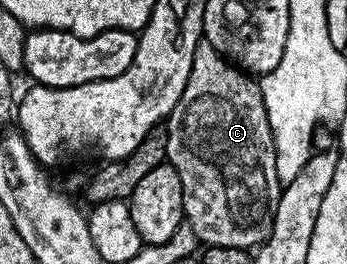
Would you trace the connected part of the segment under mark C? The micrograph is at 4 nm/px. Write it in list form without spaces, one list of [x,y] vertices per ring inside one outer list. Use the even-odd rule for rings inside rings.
[[[202,41],[195,49],[191,77],[187,77],[183,97],[179,97],[163,130],[167,137],[165,158],[179,177],[187,227],[205,242],[206,248],[260,247],[273,228],[283,186],[277,180],[275,141],[267,121],[260,82],[224,59],[211,44]]]

